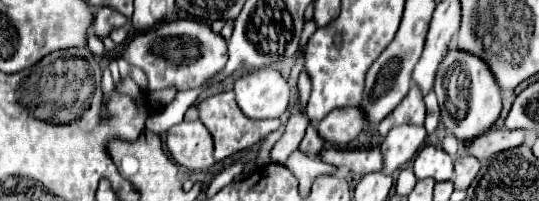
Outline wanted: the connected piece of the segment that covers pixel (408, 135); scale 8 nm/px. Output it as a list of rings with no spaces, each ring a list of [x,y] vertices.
[[[400,125],[390,129],[384,143],[380,145],[382,153],[386,155],[386,165],[382,171],[392,175],[400,165],[408,163],[420,149],[424,139],[426,139],[424,125]]]

